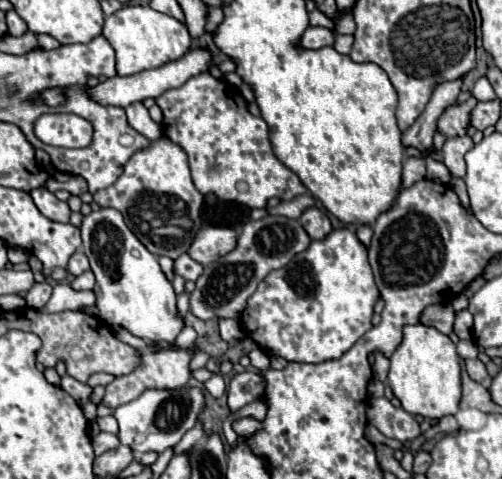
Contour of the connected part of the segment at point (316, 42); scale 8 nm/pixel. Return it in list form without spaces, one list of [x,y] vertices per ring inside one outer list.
[[[308,28],[298,46],[302,46],[304,50],[320,50],[324,46],[332,46],[334,44],[334,32],[330,28]]]

